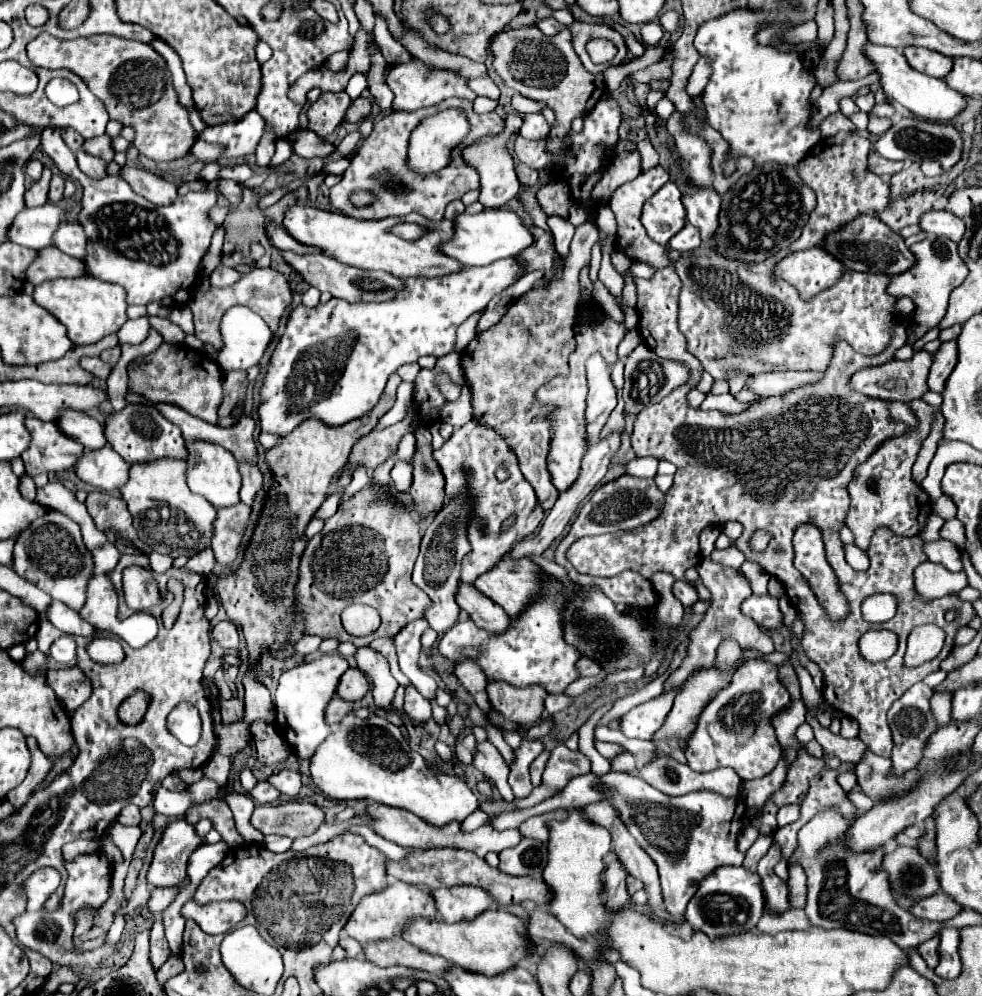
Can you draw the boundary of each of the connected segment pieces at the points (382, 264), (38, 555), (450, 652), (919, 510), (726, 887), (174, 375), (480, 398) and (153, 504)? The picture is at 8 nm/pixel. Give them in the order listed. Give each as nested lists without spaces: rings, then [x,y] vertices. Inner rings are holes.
[[[294,205],[286,211],[284,227],[296,241],[300,241],[304,245],[320,247],[326,255],[334,255],[338,261],[342,261],[346,265],[354,265],[360,269],[380,269],[380,271],[386,271],[400,279],[442,277],[442,275],[462,271],[460,261],[456,261],[440,251],[442,243],[454,235],[454,219],[428,221],[426,217],[422,217],[418,213],[410,213],[402,221],[396,217],[378,219],[378,221],[360,221],[360,219],[352,219],[342,213],[330,213],[330,211],[322,211],[322,209],[314,209],[314,207]],[[402,221],[414,221],[414,223],[426,225],[426,227],[430,227],[430,233],[426,233],[418,241],[404,241],[404,239],[388,233],[388,229],[392,225],[398,225]]]
[[[50,511],[46,517],[34,521],[14,547],[14,571],[28,581],[34,581],[52,599],[66,603],[70,609],[82,609],[86,601],[86,581],[94,569],[92,555],[82,543],[80,525],[60,511]]]
[[[546,577],[544,595],[536,599],[522,617],[512,621],[512,627],[502,635],[492,635],[478,629],[472,621],[460,621],[454,629],[446,631],[440,639],[440,653],[452,659],[454,663],[472,655],[482,665],[488,679],[508,681],[516,687],[526,685],[544,685],[548,693],[564,693],[564,689],[578,679],[574,663],[580,659],[580,653],[570,649],[562,641],[562,609],[566,607],[566,595],[562,587]]]
[[[923,400],[911,401],[909,405],[914,413],[918,413],[918,429],[914,429],[914,433],[906,433],[902,437],[886,441],[886,445],[880,445],[878,451],[874,451],[874,455],[870,455],[870,459],[858,465],[858,469],[854,471],[852,507],[846,525],[854,533],[854,544],[864,551],[868,550],[874,531],[880,527],[886,527],[900,537],[914,537],[924,529],[928,521],[930,497],[918,483],[912,481],[910,469],[918,457],[922,441],[930,433],[936,409]]]
[[[722,867],[708,875],[706,881],[702,881],[686,907],[686,921],[694,931],[702,931],[712,939],[720,939],[726,935],[752,931],[764,911],[766,903],[760,875],[744,867]]]
[[[162,343],[160,349],[146,359],[150,361],[146,369],[138,369],[138,373],[128,371],[128,389],[138,389],[144,397],[150,397],[150,401],[182,405],[182,409],[202,417],[204,421],[218,421],[218,407],[222,403],[222,371],[212,357],[190,349],[188,345]]]
[[[588,221],[576,229],[576,235],[570,245],[570,257],[564,261],[564,277],[560,281],[550,281],[546,289],[530,289],[530,293],[516,299],[506,315],[490,327],[488,331],[476,335],[468,347],[462,351],[462,371],[464,379],[472,391],[472,413],[474,421],[480,425],[492,427],[516,453],[520,461],[520,471],[528,479],[530,485],[534,485],[534,491],[540,499],[540,505],[544,505],[546,511],[550,511],[560,495],[560,491],[552,485],[552,477],[546,467],[546,457],[550,451],[550,439],[552,439],[552,421],[550,413],[554,413],[554,405],[542,405],[536,399],[536,391],[546,385],[554,375],[568,375],[568,355],[574,351],[574,323],[576,323],[576,311],[578,311],[578,299],[580,299],[580,285],[578,285],[578,273],[584,265],[590,263],[590,251],[594,243],[598,241],[598,229],[590,225]]]
[[[176,459],[138,463],[130,467],[130,481],[120,489],[122,499],[128,503],[128,509],[132,513],[138,537],[154,551],[170,555],[172,559],[180,555],[192,557],[200,553],[202,549],[210,547],[210,541],[214,537],[212,523],[216,519],[216,507],[188,489],[186,469],[188,463]],[[156,509],[168,509],[168,511],[156,511]]]

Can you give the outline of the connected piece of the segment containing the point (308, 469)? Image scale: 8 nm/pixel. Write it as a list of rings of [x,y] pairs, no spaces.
[[[394,373],[378,405],[370,413],[340,427],[330,427],[324,421],[310,417],[302,421],[298,429],[282,437],[276,447],[266,451],[266,461],[276,477],[266,499],[262,519],[246,551],[246,559],[242,567],[230,577],[208,577],[208,587],[220,595],[228,619],[240,625],[244,631],[252,665],[258,661],[262,647],[268,647],[270,651],[282,649],[282,643],[286,641],[284,631],[294,623],[294,587],[298,581],[300,557],[308,543],[304,529],[314,517],[316,509],[328,497],[334,481],[340,477],[342,465],[346,463],[352,445],[370,433],[378,419],[394,405],[396,387],[400,383],[400,375]]]

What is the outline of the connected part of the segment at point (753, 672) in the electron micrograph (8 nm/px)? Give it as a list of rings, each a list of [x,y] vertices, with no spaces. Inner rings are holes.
[[[762,659],[746,661],[734,673],[730,685],[726,689],[722,689],[714,697],[714,701],[710,701],[710,705],[704,709],[704,713],[698,721],[698,727],[696,727],[696,731],[688,743],[688,749],[686,749],[688,765],[700,773],[714,771],[718,767],[732,767],[744,781],[748,781],[748,775],[760,779],[760,777],[772,773],[778,759],[780,759],[780,753],[776,747],[776,733],[772,731],[770,717],[774,711],[778,711],[782,705],[786,705],[786,701],[790,701],[790,697],[788,697],[786,687],[780,683],[778,667],[774,663],[768,663]]]

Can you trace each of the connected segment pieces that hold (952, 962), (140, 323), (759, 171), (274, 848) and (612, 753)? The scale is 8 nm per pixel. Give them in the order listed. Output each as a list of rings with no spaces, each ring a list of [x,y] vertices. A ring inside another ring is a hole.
[[[942,927],[940,929],[940,963],[934,973],[942,979],[958,977],[962,961],[958,961],[958,929]]]
[[[142,317],[136,321],[126,321],[116,335],[120,339],[120,345],[124,345],[124,343],[140,345],[148,337],[148,331],[150,331],[150,323],[146,317]]]
[[[756,165],[750,173],[742,175],[726,195],[722,195],[714,249],[730,261],[762,263],[800,237],[814,207],[816,193],[798,177],[796,165]]]
[[[266,835],[263,845],[273,853],[283,853],[291,848],[293,840],[279,835]]]
[[[595,739],[595,746],[596,749],[602,753],[602,757],[606,757],[608,761],[612,761],[614,757],[626,753],[626,747],[622,747],[622,745],[618,745],[618,743],[602,743],[602,741]]]

